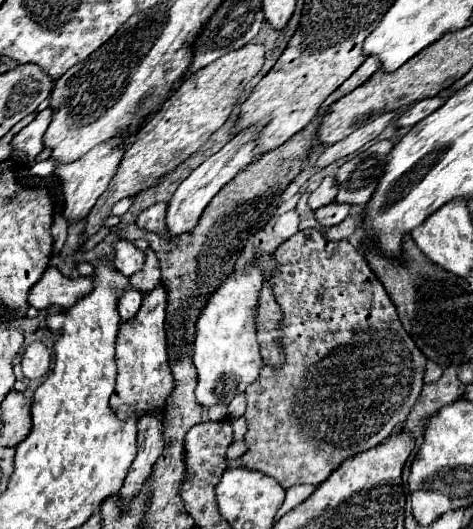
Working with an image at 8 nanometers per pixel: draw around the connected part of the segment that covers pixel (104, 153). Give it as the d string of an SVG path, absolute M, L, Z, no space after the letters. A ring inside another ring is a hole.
M122 134L112 136L110 140L94 146L90 152L86 152L82 158L70 162L70 164L56 164L54 166L54 174L62 180L62 190L64 190L64 216L68 220L78 220L78 218L86 218L90 208L96 204L98 196L108 188L110 180L114 178L114 174L118 172L124 148L122 144L126 144L126 140L122 140Z

